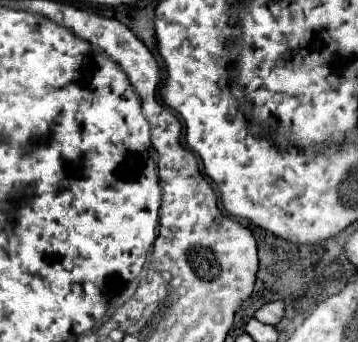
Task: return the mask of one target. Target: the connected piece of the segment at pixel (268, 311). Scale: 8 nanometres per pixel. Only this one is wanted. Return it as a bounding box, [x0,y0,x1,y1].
[255,300,283,326]

